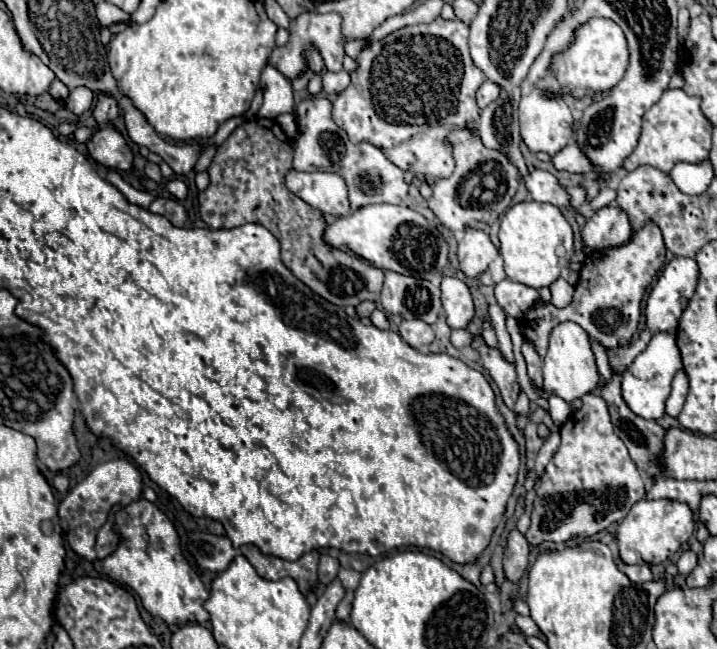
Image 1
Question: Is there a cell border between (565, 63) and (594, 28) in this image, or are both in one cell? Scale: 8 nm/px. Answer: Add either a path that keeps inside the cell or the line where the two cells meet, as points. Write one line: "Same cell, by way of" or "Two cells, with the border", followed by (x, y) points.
Same cell, by way of (587, 43)

